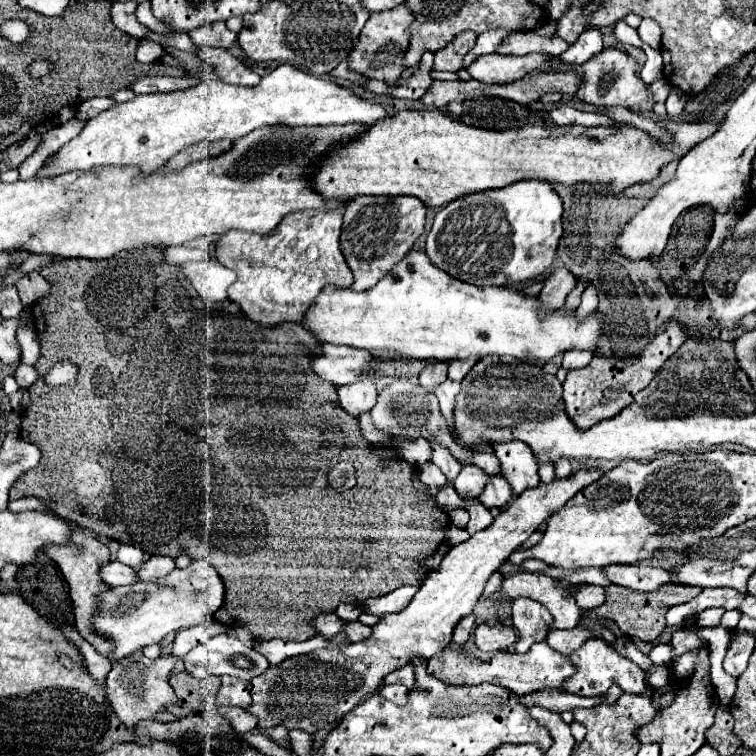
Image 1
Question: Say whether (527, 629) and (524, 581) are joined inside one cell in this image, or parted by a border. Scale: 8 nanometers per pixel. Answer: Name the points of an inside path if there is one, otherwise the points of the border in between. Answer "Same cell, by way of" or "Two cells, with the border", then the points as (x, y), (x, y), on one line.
Two cells, with the border (512, 602), (518, 597), (529, 597), (542, 603), (552, 614), (549, 631)

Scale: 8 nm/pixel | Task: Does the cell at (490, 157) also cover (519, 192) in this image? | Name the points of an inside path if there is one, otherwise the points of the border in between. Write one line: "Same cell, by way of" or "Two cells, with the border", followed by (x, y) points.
Two cells, with the border (456, 201), (456, 199), (464, 198), (466, 195), (480, 194), (481, 192), (491, 190), (503, 190), (504, 187), (523, 180), (538, 180), (554, 184)

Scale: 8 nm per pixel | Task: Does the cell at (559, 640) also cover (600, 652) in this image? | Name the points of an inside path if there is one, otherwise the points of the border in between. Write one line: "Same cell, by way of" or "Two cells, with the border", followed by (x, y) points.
Two cells, with the border (570, 656), (574, 651), (577, 651), (580, 647), (583, 647), (583, 644), (587, 643), (589, 640), (602, 639)

